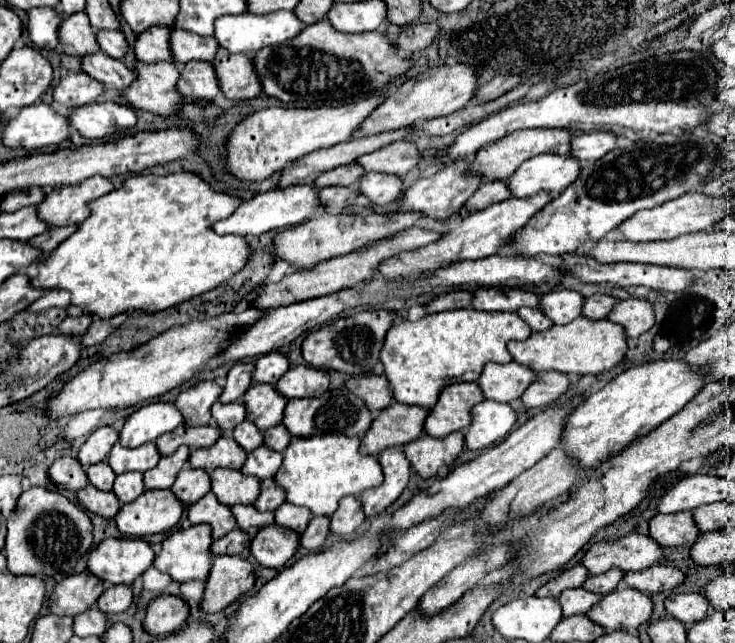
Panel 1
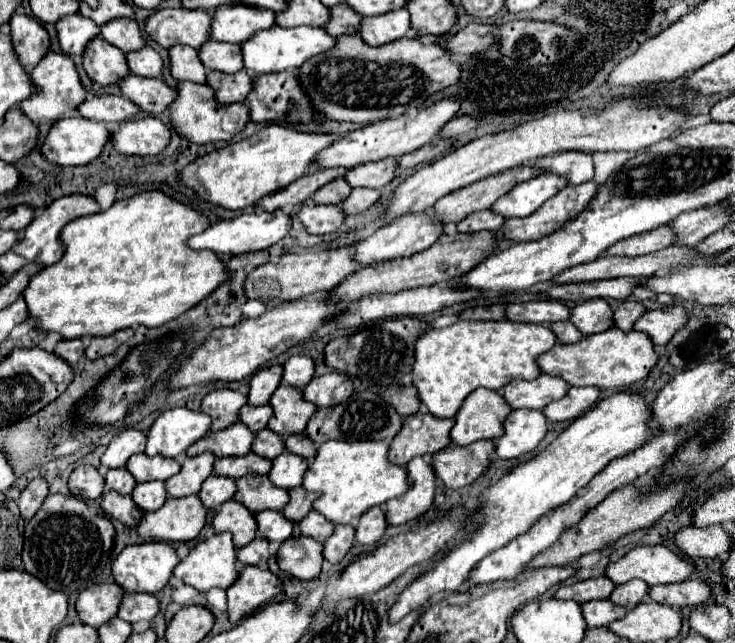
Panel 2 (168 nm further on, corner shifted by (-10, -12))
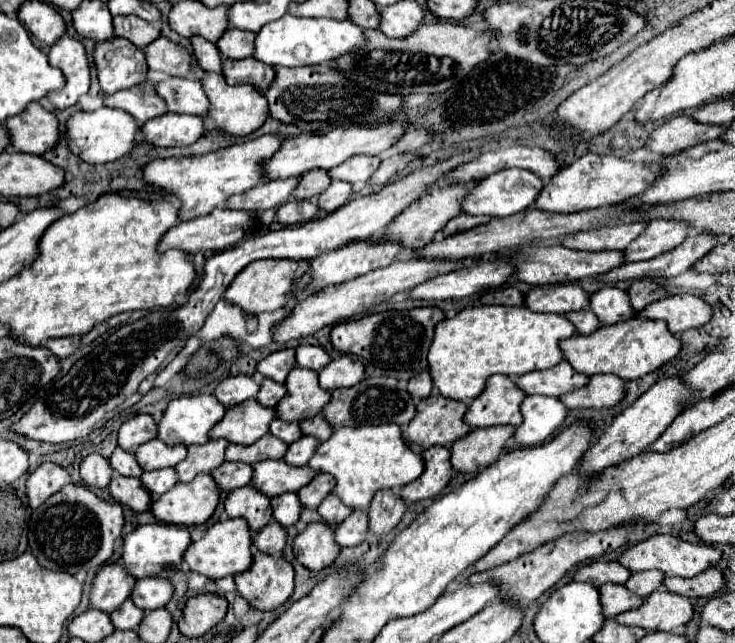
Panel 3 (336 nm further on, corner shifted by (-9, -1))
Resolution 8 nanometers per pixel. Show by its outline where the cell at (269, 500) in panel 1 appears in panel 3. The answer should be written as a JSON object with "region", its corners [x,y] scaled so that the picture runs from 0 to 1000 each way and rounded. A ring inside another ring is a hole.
{"region":[[[435,736],[433,742],[427,742],[419,754],[414,754],[405,764],[405,776],[414,788],[430,792],[435,785],[435,779],[449,767],[452,757],[454,757],[454,742],[449,742],[444,736]]]}

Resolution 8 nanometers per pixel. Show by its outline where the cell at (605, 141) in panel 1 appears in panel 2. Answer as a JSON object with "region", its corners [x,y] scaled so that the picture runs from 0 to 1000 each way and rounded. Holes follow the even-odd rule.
{"region":[[[758,236],[733,246],[728,255],[736,271],[761,271],[771,277],[774,289],[807,280],[807,246],[799,236]]]}

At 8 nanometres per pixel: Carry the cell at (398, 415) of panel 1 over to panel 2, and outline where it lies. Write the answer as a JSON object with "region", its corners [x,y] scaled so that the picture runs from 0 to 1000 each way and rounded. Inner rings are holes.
{"region":[[[584,641],[570,644],[570,666],[559,666],[559,650],[551,653],[546,672],[535,681],[529,697],[529,715],[551,725],[565,709],[589,709],[614,691],[611,672],[619,650],[595,650]]]}

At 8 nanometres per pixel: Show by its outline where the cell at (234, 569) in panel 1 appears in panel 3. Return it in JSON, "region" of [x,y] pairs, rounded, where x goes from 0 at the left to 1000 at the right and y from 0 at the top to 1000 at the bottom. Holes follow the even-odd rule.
{"region":[[[348,857],[340,885],[318,894],[324,925],[346,947],[370,950],[381,944],[400,916],[400,885],[389,869]]]}

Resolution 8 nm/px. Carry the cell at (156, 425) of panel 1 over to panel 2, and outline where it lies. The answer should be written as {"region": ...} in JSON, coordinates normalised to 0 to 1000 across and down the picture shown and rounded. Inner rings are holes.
{"region":[[[233,635],[224,638],[200,675],[200,709],[227,709],[241,712],[252,706],[260,691],[265,691],[276,675],[287,669],[287,650],[271,638]]]}

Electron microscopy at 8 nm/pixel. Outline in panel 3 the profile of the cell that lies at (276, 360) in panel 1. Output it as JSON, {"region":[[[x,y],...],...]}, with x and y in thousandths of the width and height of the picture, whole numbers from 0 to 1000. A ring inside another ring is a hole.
{"region":[[[411,533],[408,540],[403,540],[403,568],[405,571],[435,577],[446,565],[449,565],[449,555],[438,540],[422,537],[422,533]]]}

